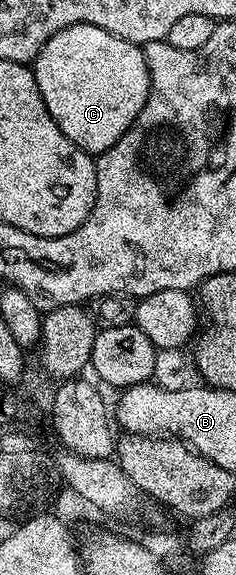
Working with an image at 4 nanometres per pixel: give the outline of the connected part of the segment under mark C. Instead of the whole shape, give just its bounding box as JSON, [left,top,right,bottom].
[34,23,152,157]

